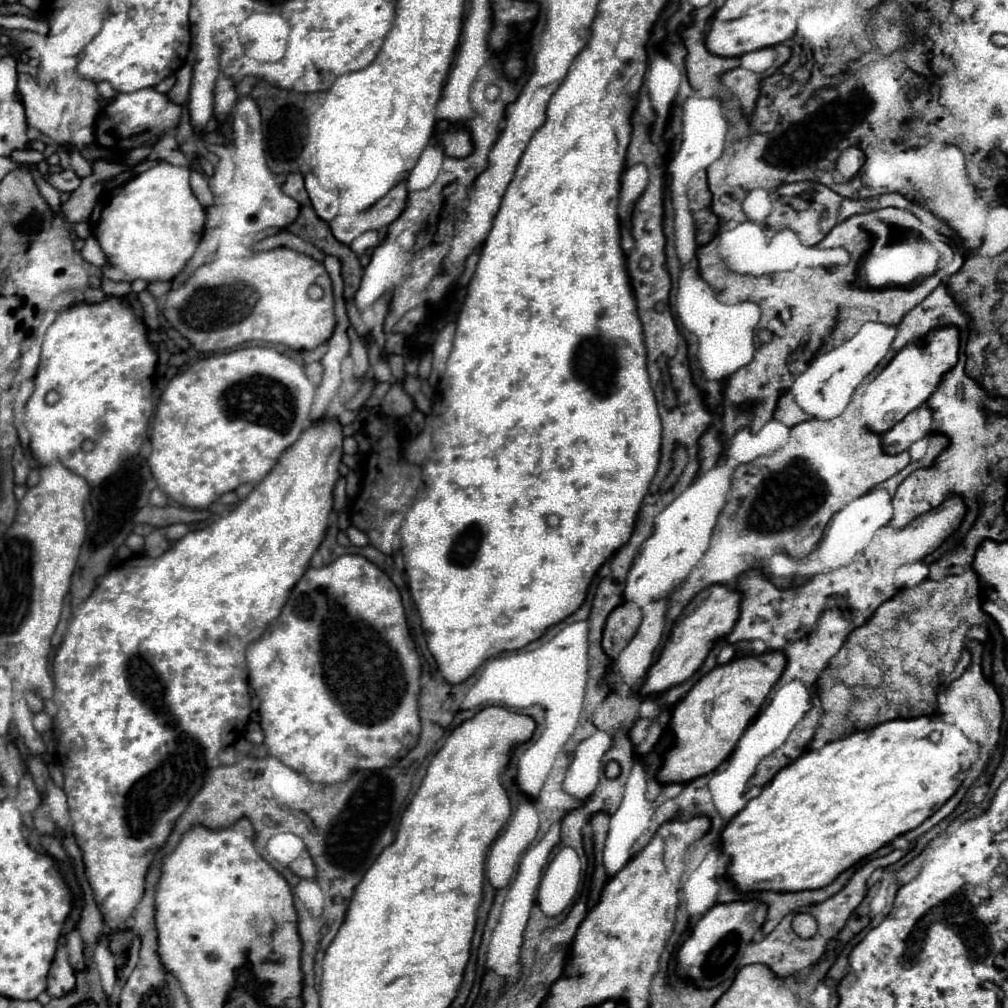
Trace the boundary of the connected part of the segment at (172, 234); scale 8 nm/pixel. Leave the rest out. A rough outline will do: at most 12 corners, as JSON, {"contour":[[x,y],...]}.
{"contour":[[190,169],[104,191],[90,231],[112,281],[172,281],[206,211]]}

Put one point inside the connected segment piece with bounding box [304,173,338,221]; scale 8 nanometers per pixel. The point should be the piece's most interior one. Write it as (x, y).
(325, 203)

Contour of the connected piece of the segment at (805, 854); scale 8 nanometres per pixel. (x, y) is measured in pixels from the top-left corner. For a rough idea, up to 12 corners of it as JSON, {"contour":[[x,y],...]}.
{"contour":[[940,715],[806,751],[722,831],[742,893],[826,887],[978,759]]}

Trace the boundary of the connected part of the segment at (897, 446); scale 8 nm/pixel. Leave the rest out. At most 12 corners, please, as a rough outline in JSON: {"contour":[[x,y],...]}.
{"contour":[[928,407],[898,421],[882,433],[888,455],[906,451],[932,433]]}

